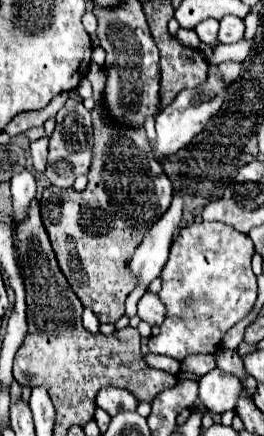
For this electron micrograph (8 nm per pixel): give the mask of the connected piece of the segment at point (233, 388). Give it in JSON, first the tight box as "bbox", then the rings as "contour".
{"bbox":[199,368,241,414],"contour":[[[213,368],[199,380],[199,400],[213,414],[235,410],[241,396],[241,382],[237,376]]]}

